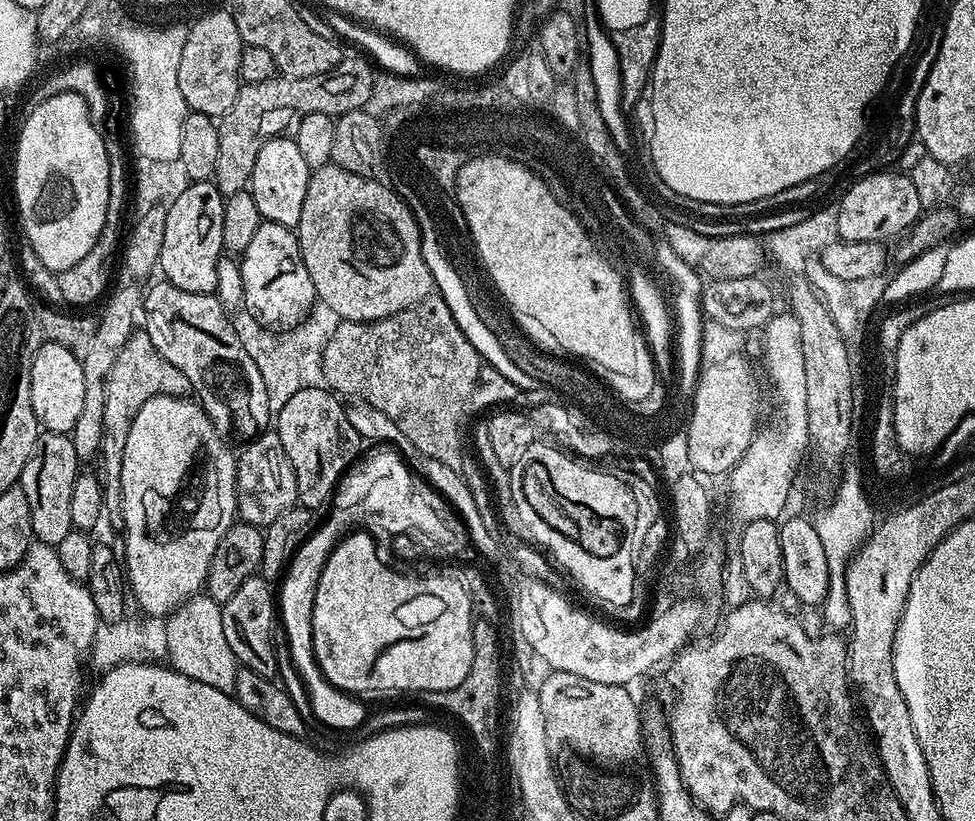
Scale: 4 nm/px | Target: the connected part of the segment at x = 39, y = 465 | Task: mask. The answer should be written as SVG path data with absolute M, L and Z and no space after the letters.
M41 431L30 458L20 475L19 487L30 502L30 526L33 537L39 543L55 545L74 531L70 518L70 498L74 494L74 482L82 471L82 461L74 450L71 435L62 432Z

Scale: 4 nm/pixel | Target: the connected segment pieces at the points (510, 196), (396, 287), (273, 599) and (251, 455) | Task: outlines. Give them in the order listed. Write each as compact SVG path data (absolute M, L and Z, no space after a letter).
M476 156L473 160L466 161L457 170L456 200L469 224L471 243L474 246L476 244L476 252L480 255L480 260L484 263L484 268L488 271L493 286L500 291L501 298L514 311L521 312L526 319L533 320L538 327L544 328L545 334L552 336L553 342L558 347L565 348L569 352L565 352L569 357L579 358L581 361L589 360L589 362L584 361L589 365L597 364L603 371L602 373L616 379L616 388L620 388L620 392L624 392L624 396L644 396L648 393L648 388L652 388L652 364L648 364L648 352L644 352L644 344L640 344L640 336L636 336L636 332L632 332L632 320L628 320L628 308L624 308L624 296L620 296L620 280L616 280L616 276L612 276L612 272L608 272L608 268L604 268L604 264L600 264L598 252L592 252L588 240L584 240L584 232L580 232L580 228L576 228L576 220L572 220L572 216L568 216L568 212L564 212L564 208L560 208L560 204L556 204L556 200L552 200L552 196L548 196L548 192L544 192L545 187L541 187L542 182L542 178L532 180L532 176L528 176L528 172L524 172L524 168L516 168L516 164L504 164L504 160L484 160L481 156Z
M329 162L308 177L302 218L294 230L302 262L314 282L317 301L334 310L341 321L381 320L433 295L430 271L422 258L419 224L399 193L371 176L359 176Z
M260 574L246 578L246 582L242 582L242 586L238 586L222 606L222 630L226 630L226 642L230 642L230 650L234 650L237 661L254 670L254 674L269 678L277 675L277 645L272 644L272 623L275 625L277 620L277 597L273 585Z
M274 430L261 432L241 448L244 449L239 449L234 473L236 510L243 523L267 530L286 510L297 507L294 466L290 466L290 458L282 450L282 438Z

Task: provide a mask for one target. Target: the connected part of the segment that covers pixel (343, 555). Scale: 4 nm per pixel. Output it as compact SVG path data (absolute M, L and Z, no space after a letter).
M356 530L345 535L329 555L325 569L322 570L321 580L317 586L317 596L314 598L313 608L313 653L325 674L325 678L349 694L362 694L360 692L445 692L454 690L466 674L470 674L470 662L474 658L474 642L472 641L472 600L469 589L459 579L451 580L448 576L403 576L392 568L384 565L382 557L376 553L376 544L367 536L367 531Z

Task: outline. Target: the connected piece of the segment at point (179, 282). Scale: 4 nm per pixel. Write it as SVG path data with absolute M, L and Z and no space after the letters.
M211 179L198 180L189 183L188 188L182 191L167 205L166 230L163 231L163 241L158 263L159 271L164 271L163 279L167 283L178 286L178 290L186 290L194 294L215 293L218 282L218 262L224 252L222 242L222 214L224 213L225 197L216 189Z

